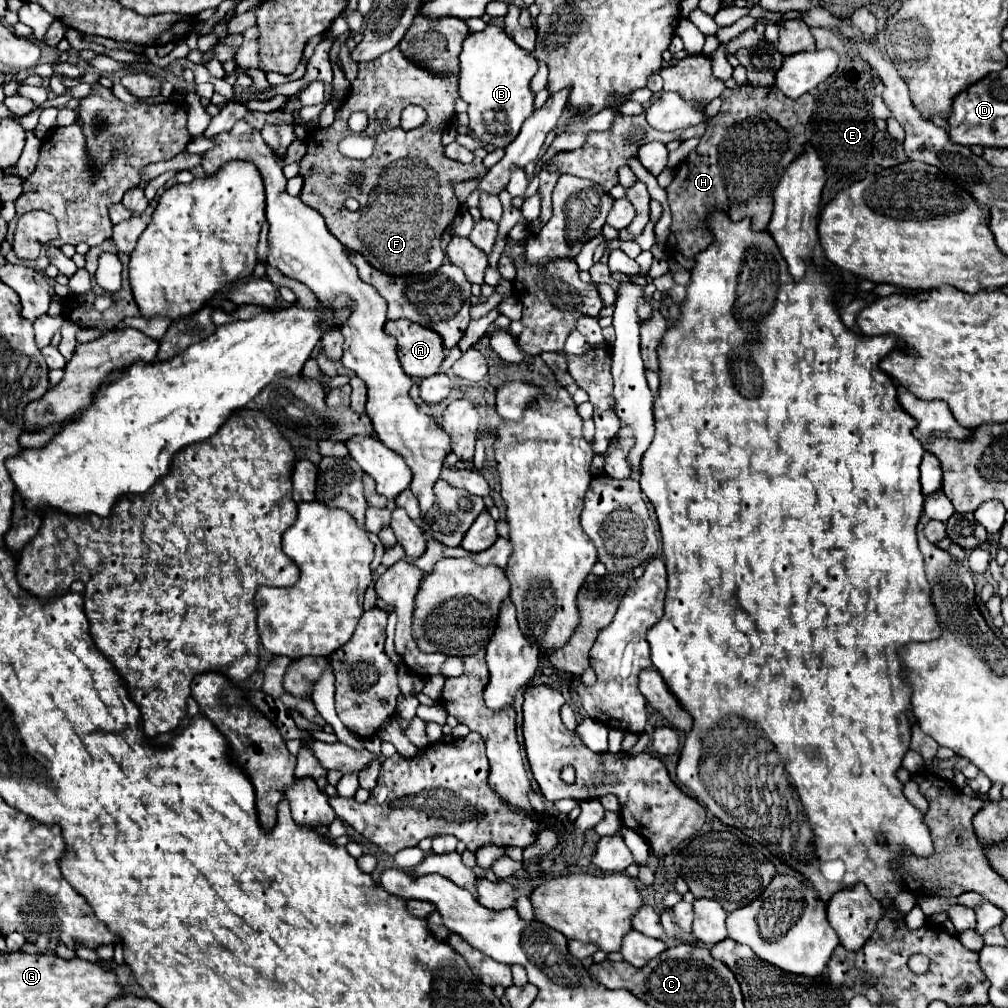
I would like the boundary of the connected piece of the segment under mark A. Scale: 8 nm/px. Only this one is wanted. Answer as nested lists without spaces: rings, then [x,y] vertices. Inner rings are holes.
[[[407,319],[387,321],[385,331],[397,339],[397,357],[409,377],[431,377],[439,373],[445,359],[439,333]]]

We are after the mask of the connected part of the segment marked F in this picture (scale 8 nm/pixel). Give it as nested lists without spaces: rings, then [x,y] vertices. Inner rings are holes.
[[[391,49],[389,53],[383,53],[381,57],[375,57],[373,61],[359,63],[359,73],[357,79],[351,83],[351,91],[347,101],[341,105],[341,109],[335,115],[335,123],[329,129],[313,129],[307,137],[307,155],[301,161],[301,175],[305,177],[305,185],[301,191],[301,201],[315,211],[319,211],[325,217],[327,229],[351,251],[359,251],[365,255],[365,259],[379,271],[387,275],[407,275],[407,273],[431,273],[443,265],[445,253],[441,251],[441,235],[443,231],[451,225],[455,215],[461,209],[461,203],[455,197],[453,185],[457,181],[469,181],[469,179],[481,179],[487,175],[487,167],[483,163],[459,163],[443,153],[443,143],[441,143],[441,133],[443,129],[453,123],[455,109],[453,103],[459,97],[457,93],[457,75],[453,73],[435,73],[427,67],[421,67],[407,59],[401,49]],[[407,105],[419,105],[427,111],[427,119],[423,125],[403,131],[399,119],[401,113]],[[385,107],[387,117],[385,121],[377,119],[377,109]],[[353,111],[365,111],[369,115],[369,127],[363,131],[367,137],[375,137],[375,149],[373,155],[365,161],[355,161],[347,159],[339,153],[337,143],[351,135],[351,129],[347,127],[347,119]],[[359,171],[365,175],[363,183],[349,185],[347,183],[347,173]],[[347,197],[355,197],[361,203],[361,209],[351,213],[343,207],[343,201]]]

